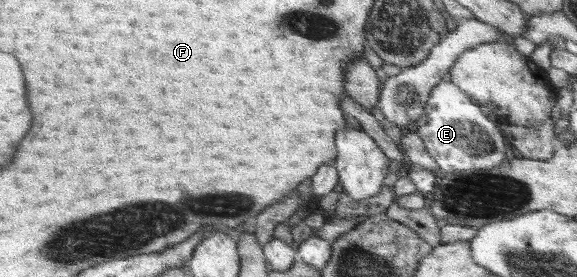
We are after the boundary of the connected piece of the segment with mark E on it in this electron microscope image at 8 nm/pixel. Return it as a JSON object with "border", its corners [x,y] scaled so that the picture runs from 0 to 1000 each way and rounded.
{"border":[[[766,289],[747,314],[733,408],[740,412],[742,437],[718,477],[733,498],[737,542],[761,599],[761,617],[754,625],[759,643],[787,621],[858,606],[875,581],[879,509],[872,480],[834,401],[834,375],[789,300]]]}

